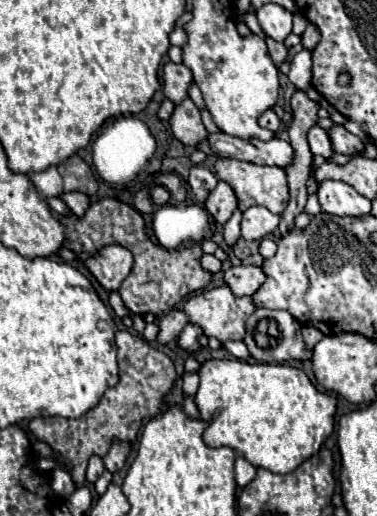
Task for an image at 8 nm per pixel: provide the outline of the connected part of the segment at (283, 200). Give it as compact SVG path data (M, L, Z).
M225 158L225 160L217 160L215 174L217 174L217 178L225 180L235 190L241 210L245 210L245 208L249 208L253 204L259 204L259 206L269 208L273 214L281 214L289 204L289 182L287 182L287 172L283 168L255 166L251 162Z

